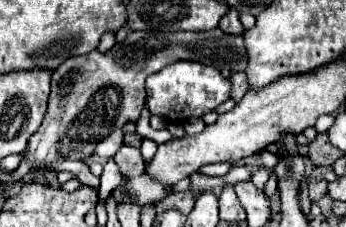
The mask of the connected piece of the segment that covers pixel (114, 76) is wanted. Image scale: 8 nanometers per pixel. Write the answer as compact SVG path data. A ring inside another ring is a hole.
M207 30L203 32L129 32L123 42L117 42L109 52L91 50L83 56L73 56L65 60L53 74L51 74L51 94L49 94L49 108L45 114L43 124L39 130L29 138L27 150L23 152L23 158L33 164L33 170L51 166L55 162L63 160L87 160L95 146L105 140L113 130L121 128L127 122L137 122L139 114L145 104L145 78L149 74L159 72L171 62L177 60L195 60L207 66L213 66L217 70L227 72L243 72L247 68L247 52L245 52L245 38L225 34L223 30Z

